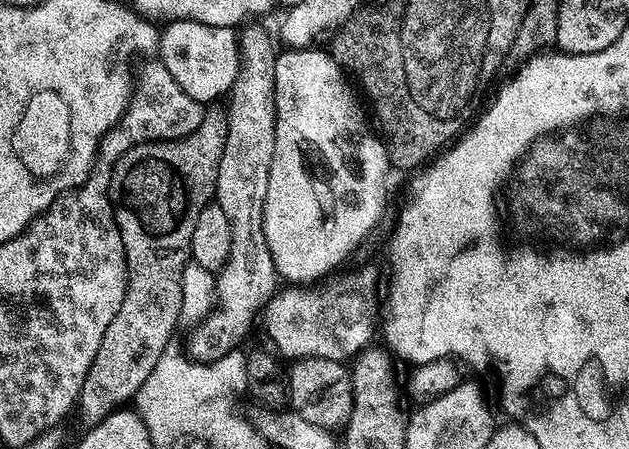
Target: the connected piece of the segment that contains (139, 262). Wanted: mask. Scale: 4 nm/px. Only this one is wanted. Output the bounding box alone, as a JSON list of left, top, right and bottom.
[76,108,228,428]

